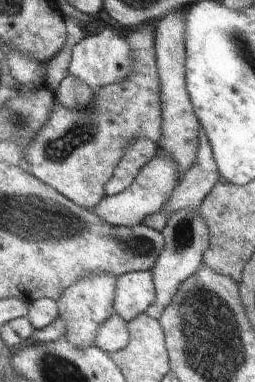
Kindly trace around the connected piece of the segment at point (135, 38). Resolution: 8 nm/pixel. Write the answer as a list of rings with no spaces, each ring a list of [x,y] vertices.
[[[140,27],[125,37],[130,43],[130,51],[134,55],[134,73],[126,77],[120,83],[102,87],[94,92],[94,105],[88,109],[77,109],[68,111],[66,107],[62,109],[60,103],[54,103],[48,121],[42,125],[42,129],[36,133],[36,137],[28,143],[26,147],[26,157],[24,157],[21,168],[36,177],[60,195],[70,199],[82,209],[92,210],[106,196],[104,187],[112,178],[118,161],[122,159],[128,143],[136,137],[147,137],[147,139],[157,142],[161,137],[161,109],[159,90],[159,78],[157,75],[157,57],[154,45],[154,31],[147,27]]]

